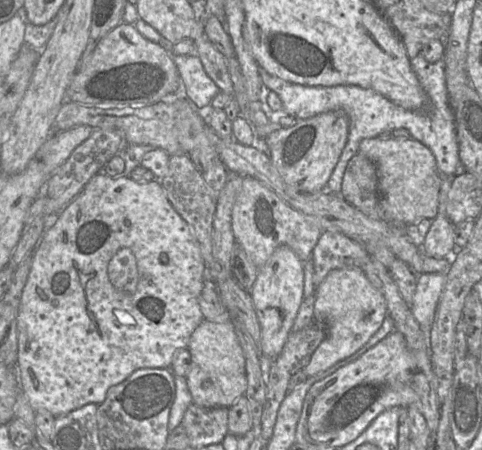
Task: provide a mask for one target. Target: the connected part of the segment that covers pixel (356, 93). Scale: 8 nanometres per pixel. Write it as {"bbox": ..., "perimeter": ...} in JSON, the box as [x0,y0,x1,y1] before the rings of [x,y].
{"bbox":[259,54,463,194],"perimeter":[[[421,54],[410,60],[412,70],[416,74],[426,94],[425,105],[417,110],[403,108],[380,93],[354,85],[338,85],[332,87],[312,87],[287,82],[269,74],[259,66],[263,85],[275,92],[281,99],[282,111],[293,116],[297,121],[306,120],[318,114],[343,110],[349,117],[349,135],[339,161],[327,183],[326,190],[331,194],[341,194],[342,182],[349,161],[358,154],[363,139],[377,138],[384,131],[407,129],[412,138],[423,143],[433,153],[438,169],[445,176],[463,173],[459,157],[456,118],[448,101],[443,59],[436,63],[427,62]]]}

